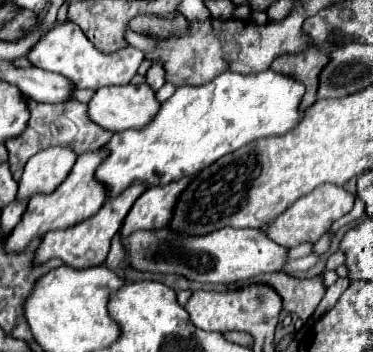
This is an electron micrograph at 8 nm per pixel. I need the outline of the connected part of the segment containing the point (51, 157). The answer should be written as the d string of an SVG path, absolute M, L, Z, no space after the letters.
M54 146L36 154L24 168L16 200L30 200L32 196L54 192L70 174L76 158L70 146Z

